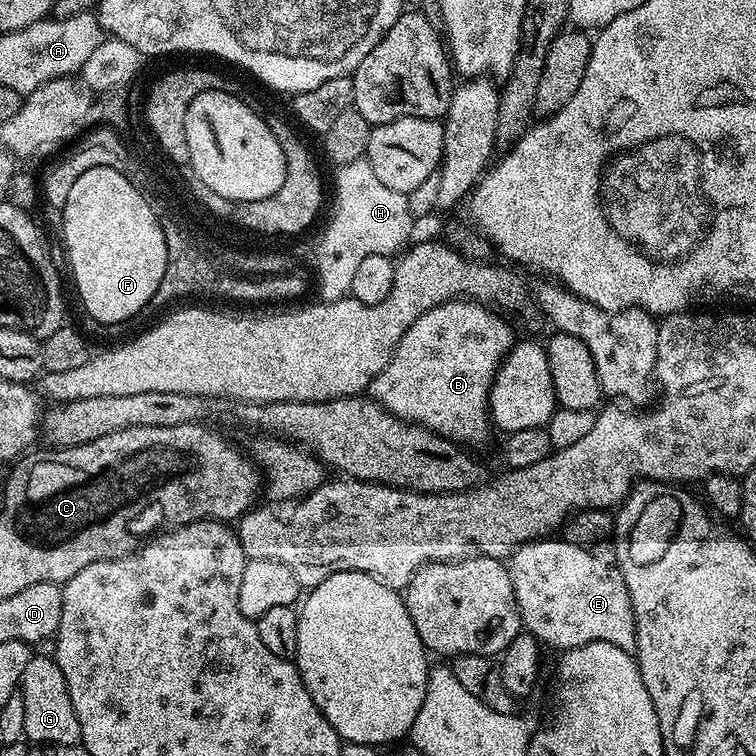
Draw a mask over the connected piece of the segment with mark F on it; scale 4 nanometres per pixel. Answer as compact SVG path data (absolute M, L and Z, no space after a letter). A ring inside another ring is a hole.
M98 166L82 174L71 187L62 209L64 244L68 247L68 264L76 279L76 292L89 318L100 324L120 324L138 315L143 308L147 309L168 265L168 247L163 228L148 204L147 195L116 168Z

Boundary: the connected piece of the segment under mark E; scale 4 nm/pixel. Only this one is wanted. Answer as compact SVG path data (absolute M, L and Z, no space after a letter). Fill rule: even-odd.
M562 538L530 540L513 551L506 560L510 582L519 607L521 625L543 645L564 651L590 642L609 642L620 649L633 651L636 647L633 607L629 590L620 568L592 554L585 545L566 542Z

